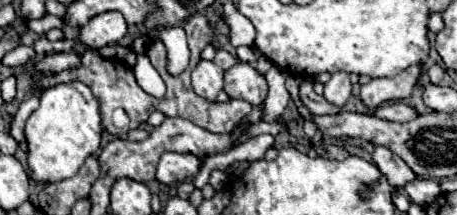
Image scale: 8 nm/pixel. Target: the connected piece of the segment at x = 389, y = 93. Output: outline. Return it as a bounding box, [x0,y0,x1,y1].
[361,65,421,109]

